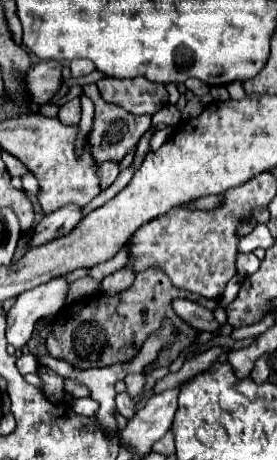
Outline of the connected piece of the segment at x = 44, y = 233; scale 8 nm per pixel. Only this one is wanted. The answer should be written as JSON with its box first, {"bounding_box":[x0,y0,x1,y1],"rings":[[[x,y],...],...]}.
{"bounding_box":[29,206,81,246],"rings":[[[65,206],[63,210],[55,210],[55,214],[47,214],[37,228],[31,232],[29,236],[29,246],[41,246],[47,244],[55,238],[65,236],[69,230],[73,230],[73,226],[81,220],[81,208],[79,206]]]}

